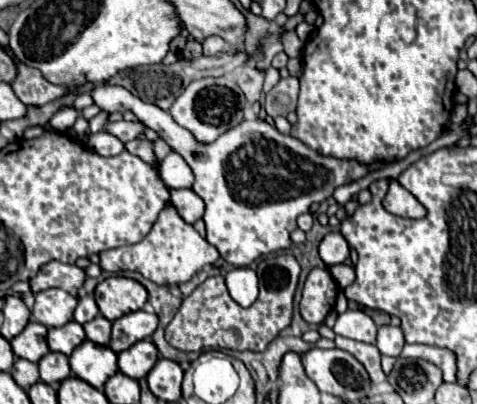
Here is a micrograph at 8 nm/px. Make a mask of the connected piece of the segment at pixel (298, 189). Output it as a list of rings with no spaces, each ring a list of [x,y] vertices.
[[[98,84],[90,90],[90,96],[94,104],[106,112],[132,110],[140,122],[152,128],[190,164],[196,176],[192,190],[206,204],[206,240],[234,266],[250,266],[262,254],[286,250],[292,244],[290,232],[296,230],[296,218],[308,212],[310,204],[328,200],[338,186],[356,182],[384,166],[380,162],[362,166],[356,160],[320,156],[290,134],[280,134],[264,120],[244,120],[216,142],[204,146],[198,144],[188,130],[178,126],[168,112],[142,102],[122,86]]]

